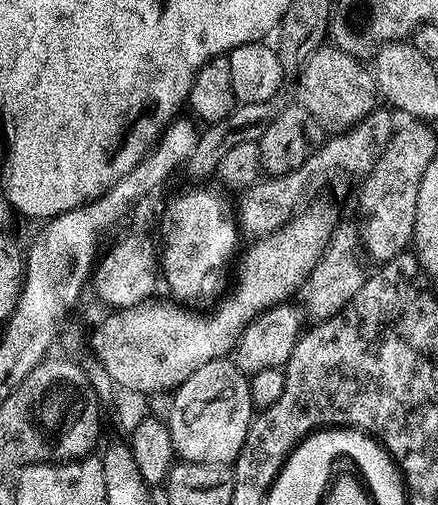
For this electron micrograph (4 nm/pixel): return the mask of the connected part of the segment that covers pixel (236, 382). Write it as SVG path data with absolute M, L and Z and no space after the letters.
M230 359L211 361L194 375L190 375L171 394L172 414L166 417L166 424L172 432L172 448L178 454L180 461L197 461L198 463L218 463L231 466L236 456L242 451L246 443L248 428L252 426L254 410L252 396L248 386L249 378L238 371L238 367Z

